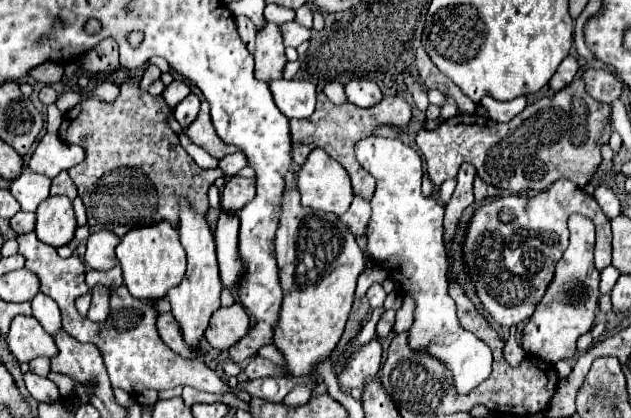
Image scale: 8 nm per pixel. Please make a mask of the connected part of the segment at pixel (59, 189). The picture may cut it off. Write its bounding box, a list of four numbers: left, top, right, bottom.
[50,171,78,199]

